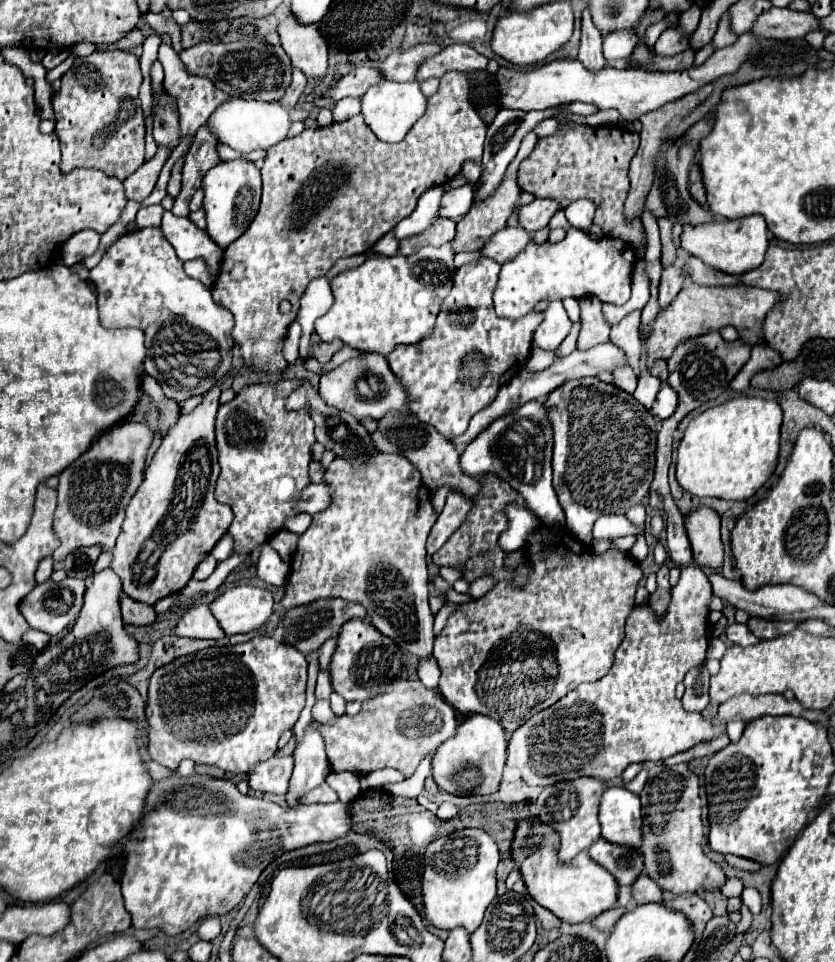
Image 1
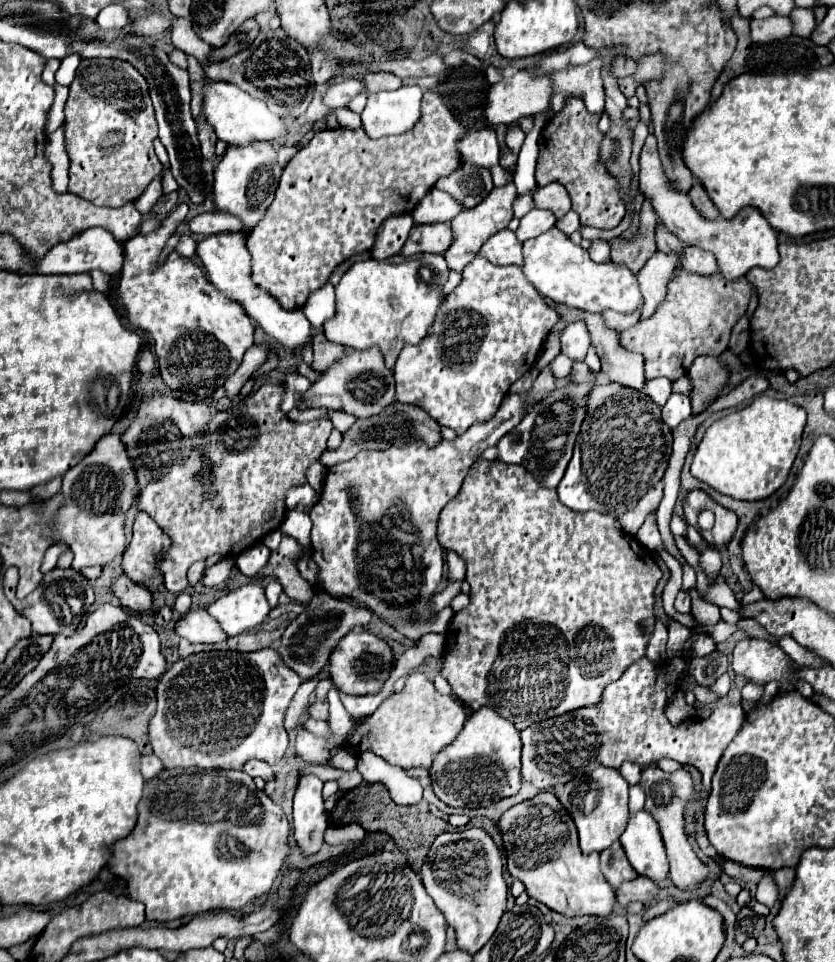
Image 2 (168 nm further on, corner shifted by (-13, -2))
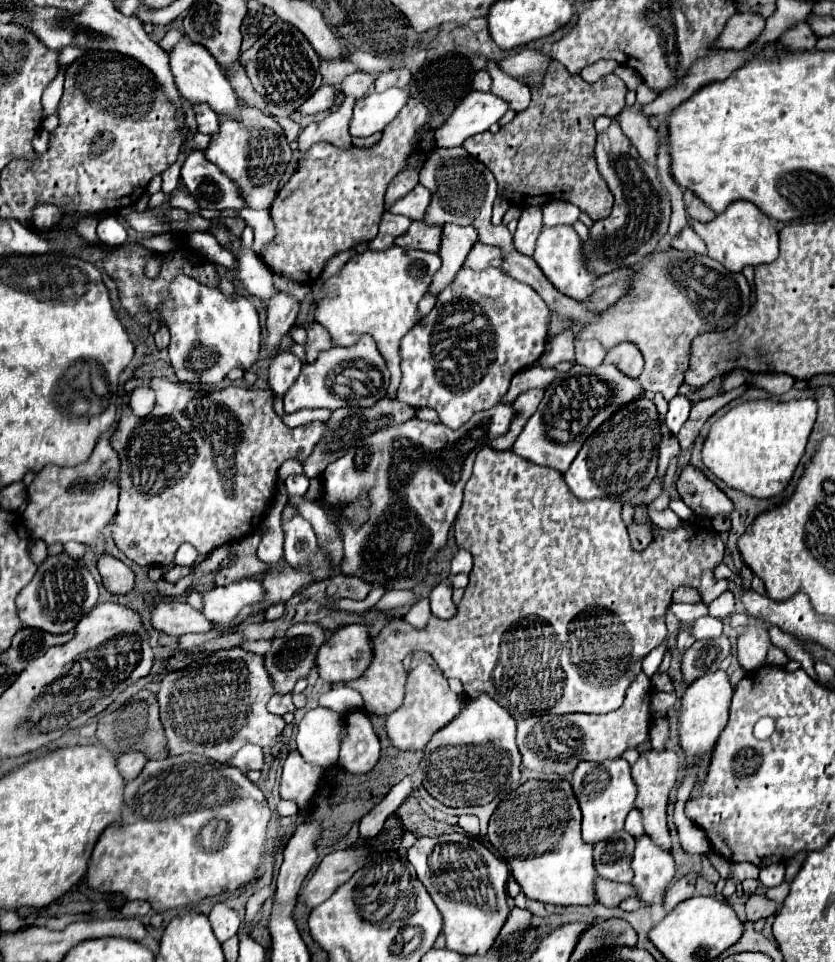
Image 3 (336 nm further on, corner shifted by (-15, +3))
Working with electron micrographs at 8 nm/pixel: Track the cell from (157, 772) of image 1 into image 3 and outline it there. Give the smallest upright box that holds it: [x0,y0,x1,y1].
[118,753,148,781]

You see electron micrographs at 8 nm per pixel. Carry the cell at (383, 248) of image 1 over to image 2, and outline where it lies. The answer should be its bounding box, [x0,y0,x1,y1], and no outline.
[370,214,414,260]

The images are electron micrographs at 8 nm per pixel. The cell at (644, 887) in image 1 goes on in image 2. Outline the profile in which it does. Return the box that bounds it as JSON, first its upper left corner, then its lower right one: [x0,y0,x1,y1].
[616,876,660,906]

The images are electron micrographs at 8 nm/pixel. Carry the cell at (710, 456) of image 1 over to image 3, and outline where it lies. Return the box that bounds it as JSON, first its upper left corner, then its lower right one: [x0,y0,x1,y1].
[702,399,816,499]

